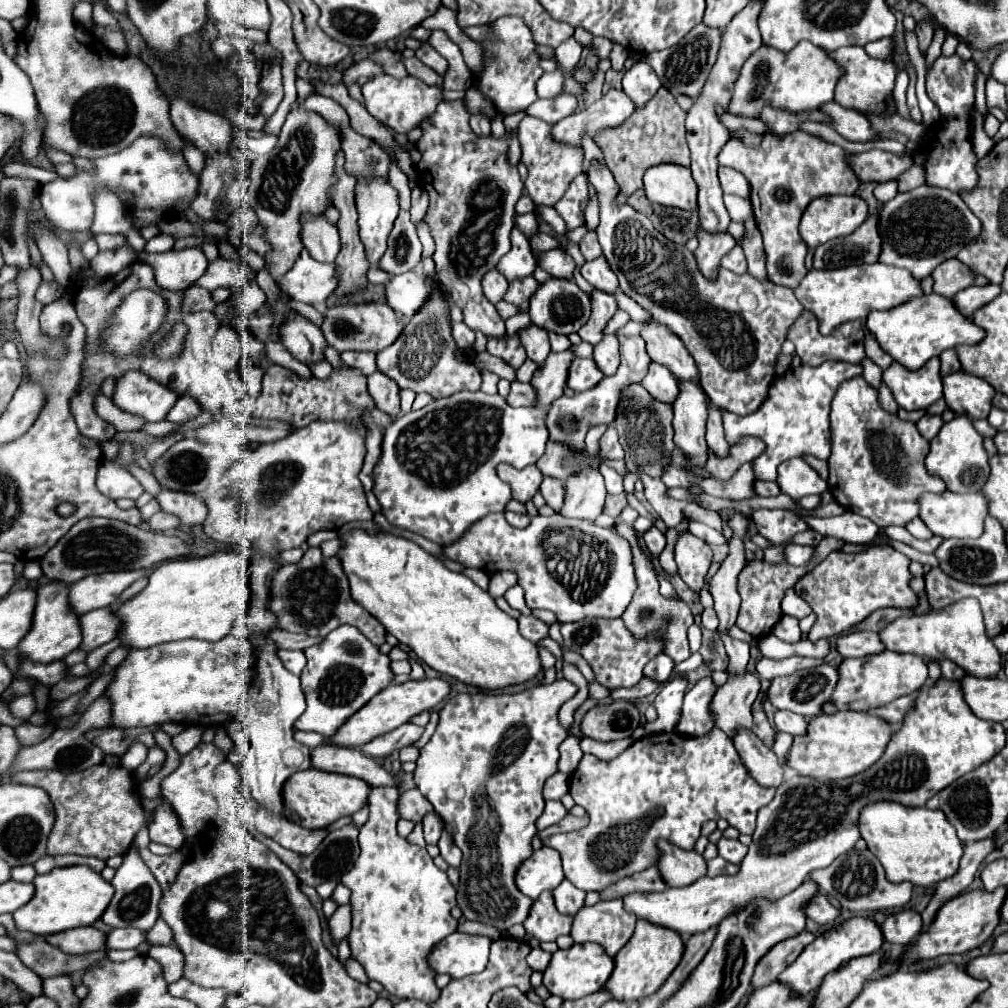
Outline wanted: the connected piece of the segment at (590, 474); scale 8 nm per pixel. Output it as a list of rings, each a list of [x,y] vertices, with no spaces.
[[[584,470],[566,480],[566,502],[558,514],[566,518],[594,520],[602,514],[606,498],[604,478],[598,470]]]

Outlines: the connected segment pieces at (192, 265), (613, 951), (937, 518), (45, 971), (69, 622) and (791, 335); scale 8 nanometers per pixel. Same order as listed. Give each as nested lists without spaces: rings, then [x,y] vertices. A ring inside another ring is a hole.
[[[200,248],[170,250],[162,254],[140,252],[138,258],[144,262],[150,262],[150,266],[154,268],[158,286],[174,292],[190,288],[206,272],[206,266],[208,266],[208,260]]]
[[[622,898],[602,900],[594,906],[584,906],[572,924],[570,936],[574,942],[596,942],[606,948],[610,956],[616,956],[618,950],[634,934],[636,918],[634,914],[622,910]]]
[[[946,490],[944,494],[922,494],[918,498],[920,518],[940,538],[978,538],[984,530],[984,518],[988,516],[988,502],[980,492],[974,494],[954,494]]]
[[[36,936],[32,942],[20,942],[16,938],[12,938],[12,940],[16,944],[18,958],[28,968],[32,968],[40,978],[86,970],[106,956],[106,952],[96,952],[96,954],[90,952],[84,956],[72,956],[72,954],[66,954],[66,952],[54,948],[52,944],[48,944],[44,936]]]
[[[48,582],[38,588],[38,602],[34,612],[34,624],[30,632],[22,638],[16,652],[28,660],[50,664],[54,660],[62,660],[66,654],[76,650],[82,642],[80,618],[70,614],[70,606],[66,606],[66,594],[70,592],[70,584],[66,582]]]
[[[802,312],[802,316],[792,324],[792,328],[788,332],[788,340],[794,342],[796,354],[800,356],[802,364],[806,364],[806,366],[818,366],[826,360],[842,360],[842,362],[850,362],[850,364],[860,364],[860,360],[866,356],[862,322],[846,322],[846,326],[838,326],[838,330],[834,330],[834,334],[822,336],[818,332],[818,320],[810,312]]]

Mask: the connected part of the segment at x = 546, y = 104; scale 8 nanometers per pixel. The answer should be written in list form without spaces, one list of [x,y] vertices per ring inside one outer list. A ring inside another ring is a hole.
[[[562,92],[558,98],[548,98],[548,100],[536,100],[532,106],[528,106],[524,112],[526,116],[542,118],[548,124],[556,124],[558,120],[570,116],[576,108],[576,98]]]

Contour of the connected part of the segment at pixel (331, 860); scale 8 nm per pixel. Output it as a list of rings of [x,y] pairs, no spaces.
[[[348,824],[348,826],[344,826],[344,828],[336,830],[336,832],[330,832],[324,838],[324,842],[320,844],[320,848],[316,852],[308,854],[308,856],[300,856],[300,854],[294,854],[294,852],[290,852],[286,848],[280,848],[278,844],[274,844],[270,838],[266,838],[262,834],[260,834],[258,840],[264,842],[276,856],[280,856],[280,860],[294,870],[294,874],[300,878],[300,882],[304,882],[308,886],[318,886],[318,884],[322,884],[326,880],[340,882],[340,878],[354,866],[354,860],[360,854],[360,848],[358,848],[358,828],[352,826],[352,824]]]

